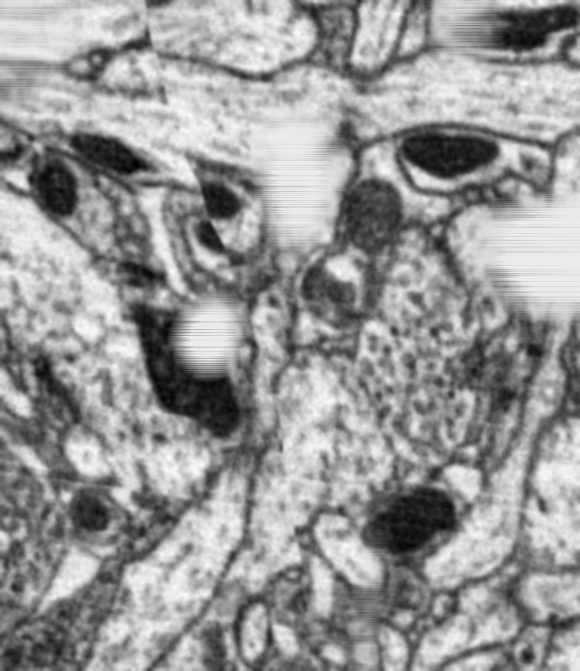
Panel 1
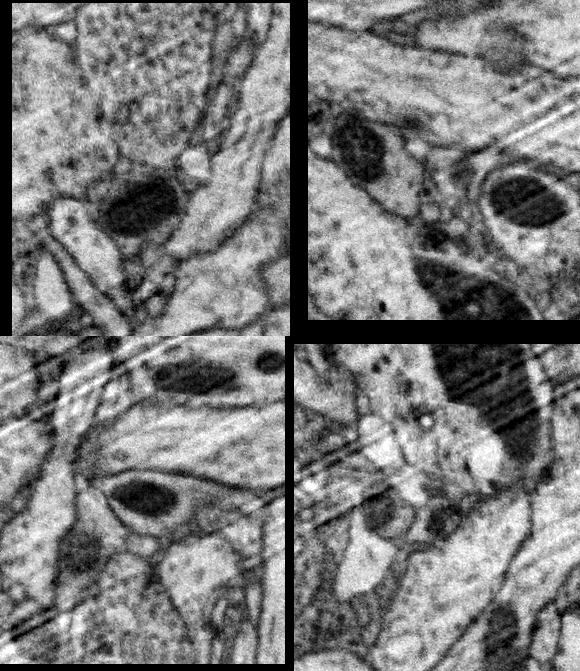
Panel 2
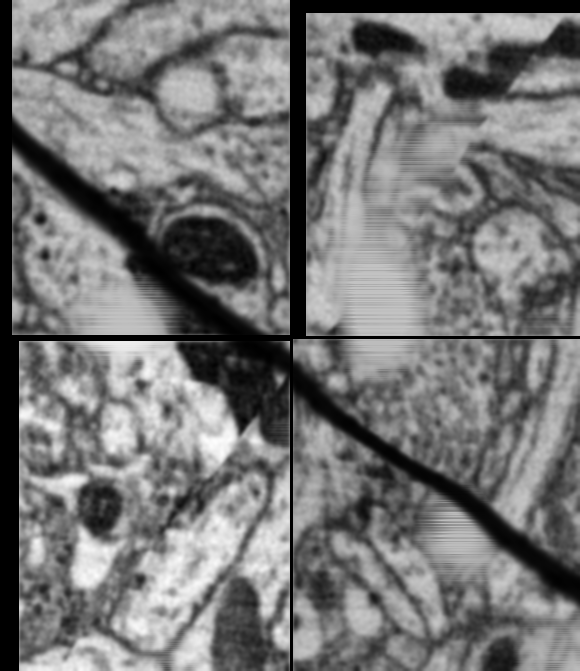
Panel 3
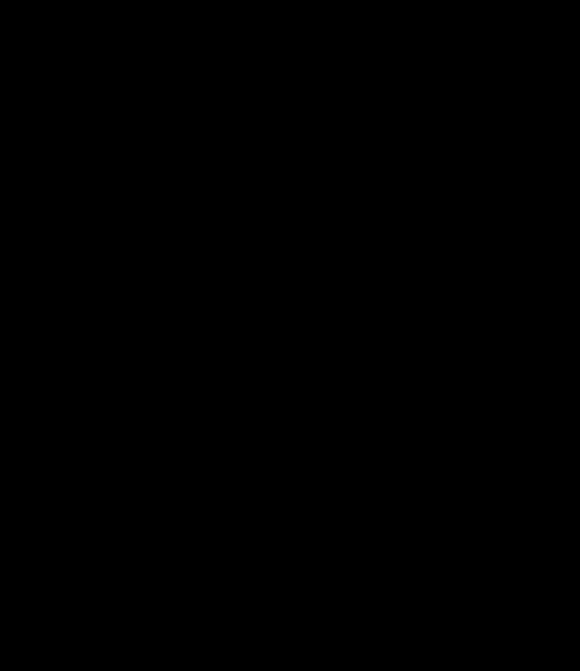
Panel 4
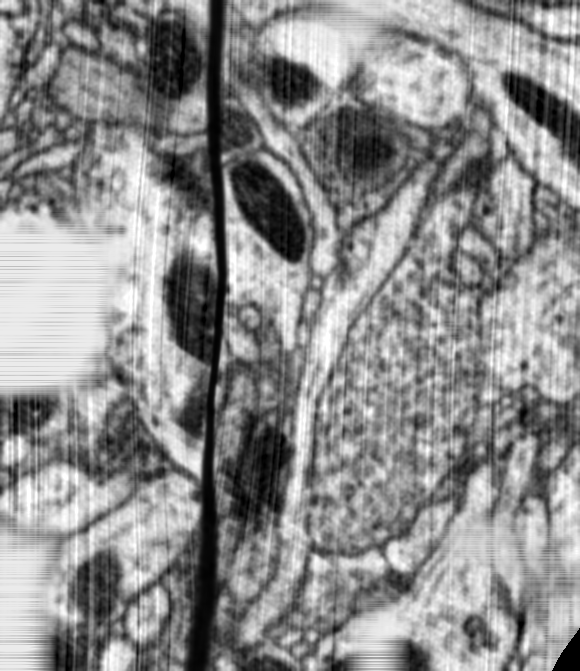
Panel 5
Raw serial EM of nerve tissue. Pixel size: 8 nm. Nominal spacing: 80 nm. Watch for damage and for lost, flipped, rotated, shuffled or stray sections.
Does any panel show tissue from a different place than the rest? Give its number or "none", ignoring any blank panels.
none

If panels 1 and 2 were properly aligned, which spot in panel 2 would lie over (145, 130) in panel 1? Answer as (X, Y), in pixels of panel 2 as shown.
(448, 96)

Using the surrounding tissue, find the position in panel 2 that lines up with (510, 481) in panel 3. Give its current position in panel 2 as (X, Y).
(236, 138)

